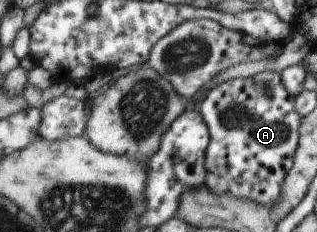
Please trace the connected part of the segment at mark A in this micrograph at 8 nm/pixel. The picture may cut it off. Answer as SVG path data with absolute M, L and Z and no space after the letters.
M259 72L252 77L239 77L222 82L199 102L199 113L209 127L210 143L206 148L204 186L215 195L231 195L235 199L249 199L268 210L279 201L282 183L292 167L295 149L298 147L298 126L301 118L295 111L295 97L287 93L281 83L281 72Z

